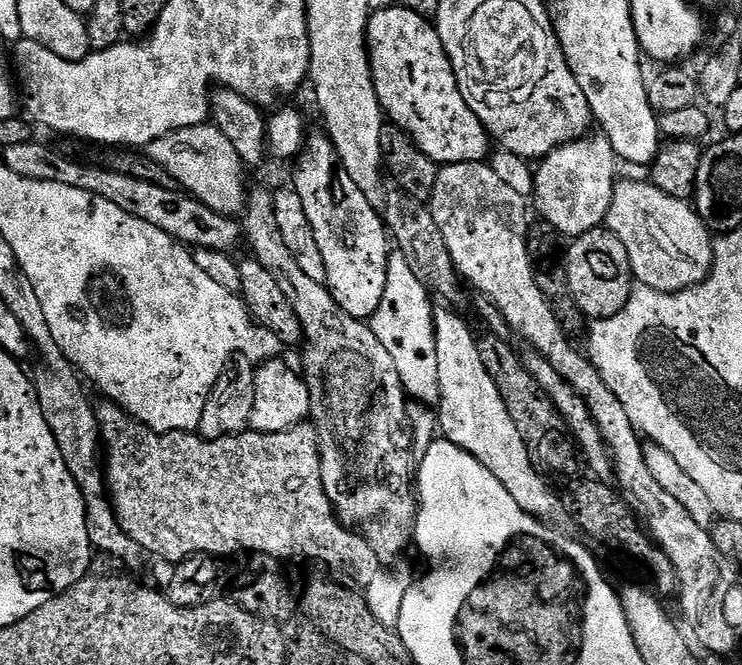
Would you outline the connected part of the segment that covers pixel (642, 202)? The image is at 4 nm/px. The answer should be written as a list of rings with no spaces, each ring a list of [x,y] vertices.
[[[621,179],[617,183],[606,227],[622,238],[637,285],[681,292],[701,284],[712,272],[713,233],[689,201],[670,198],[650,182]]]

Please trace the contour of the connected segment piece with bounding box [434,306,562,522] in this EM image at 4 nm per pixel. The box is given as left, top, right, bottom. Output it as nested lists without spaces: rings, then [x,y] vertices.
[[[440,306],[434,315],[440,383],[438,428],[443,439],[478,458],[478,462],[482,462],[482,466],[486,466],[486,470],[506,486],[510,498],[514,498],[522,510],[538,520],[556,522],[552,520],[558,519],[560,512],[562,516],[561,497],[555,496],[551,486],[540,477],[541,469],[528,453],[522,434],[518,434],[518,426],[514,426],[514,418],[510,418],[510,410],[506,410],[506,402],[502,402],[502,394],[498,394],[494,378],[490,378],[490,374],[486,374],[486,366],[482,366],[477,337],[472,336],[459,311]]]

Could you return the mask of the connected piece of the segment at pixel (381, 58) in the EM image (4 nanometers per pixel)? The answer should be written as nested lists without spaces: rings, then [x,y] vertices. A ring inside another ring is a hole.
[[[399,6],[375,9],[368,18],[368,57],[372,63],[372,77],[378,94],[378,102],[384,108],[385,117],[391,123],[397,124],[418,145],[422,154],[429,156],[438,166],[445,164],[479,164],[489,159],[490,147],[488,148],[488,144],[490,145],[490,137],[488,131],[482,126],[478,114],[474,114],[474,110],[470,110],[470,106],[466,106],[466,98],[462,98],[462,90],[458,90],[456,75],[451,62],[448,60],[446,50],[442,46],[440,36],[436,33],[435,27],[425,17],[414,14],[414,10],[406,10]]]

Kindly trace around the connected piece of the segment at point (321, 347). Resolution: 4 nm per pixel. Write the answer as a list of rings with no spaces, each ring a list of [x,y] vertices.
[[[256,188],[247,193],[242,213],[242,236],[252,246],[251,255],[278,281],[282,294],[294,306],[298,314],[304,348],[302,375],[310,390],[310,423],[316,429],[320,443],[320,469],[322,486],[333,511],[345,527],[352,527],[374,550],[377,561],[386,564],[394,561],[407,546],[409,547],[416,524],[418,496],[414,483],[418,478],[418,464],[412,458],[413,428],[408,417],[409,401],[390,358],[386,346],[378,342],[374,330],[363,320],[346,314],[334,302],[328,285],[314,282],[298,267],[294,254],[290,254],[278,230],[278,218],[274,218],[274,202],[269,189]]]

